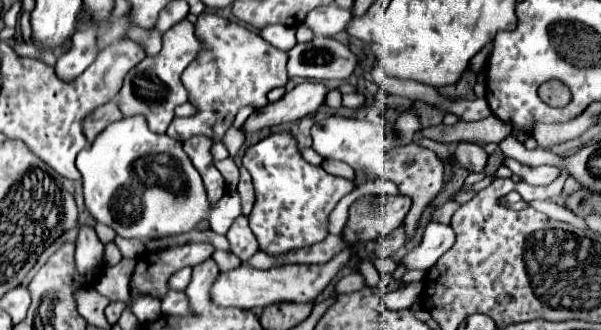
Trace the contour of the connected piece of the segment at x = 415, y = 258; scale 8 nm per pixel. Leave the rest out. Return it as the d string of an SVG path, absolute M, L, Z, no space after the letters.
M429 223L423 231L421 243L401 259L401 265L405 265L407 271L413 269L427 271L445 251L451 249L453 241L455 241L455 233L449 225Z

